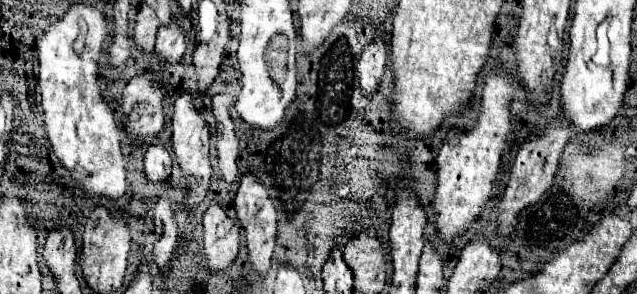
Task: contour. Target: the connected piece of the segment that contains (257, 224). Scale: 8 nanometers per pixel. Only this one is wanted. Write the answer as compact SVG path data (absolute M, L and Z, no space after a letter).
M246 173L240 179L240 189L236 193L234 205L236 205L236 215L238 215L238 221L240 221L240 227L246 233L248 257L252 261L252 267L260 275L264 275L268 271L268 267L270 267L270 259L272 259L272 251L274 251L274 241L276 241L276 207L272 205L268 189L252 173Z

